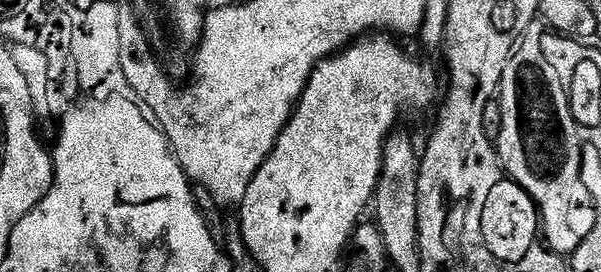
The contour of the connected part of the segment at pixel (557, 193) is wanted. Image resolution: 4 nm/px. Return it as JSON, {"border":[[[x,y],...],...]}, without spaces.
{"border":[[[535,21],[521,36],[503,73],[499,103],[500,99],[501,132],[495,135],[495,146],[504,174],[533,198],[538,211],[545,211],[549,250],[572,256],[581,244],[577,238],[581,227],[569,223],[569,199],[574,199],[573,187],[581,182],[583,127],[571,113],[569,101],[563,101],[561,123],[557,125],[559,113],[553,111],[553,97],[549,97],[549,28],[544,23]]]}

